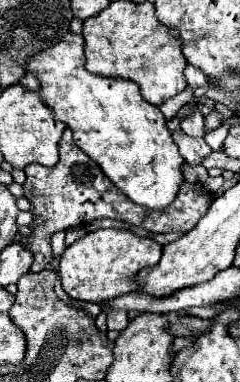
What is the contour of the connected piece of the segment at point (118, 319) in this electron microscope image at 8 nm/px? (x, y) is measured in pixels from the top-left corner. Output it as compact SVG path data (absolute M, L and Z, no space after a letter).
M107 308L107 310L103 310L105 314L107 314L107 326L109 326L109 330L117 330L117 332L121 332L125 326L127 326L127 312L123 312L123 310L111 310L111 308Z

